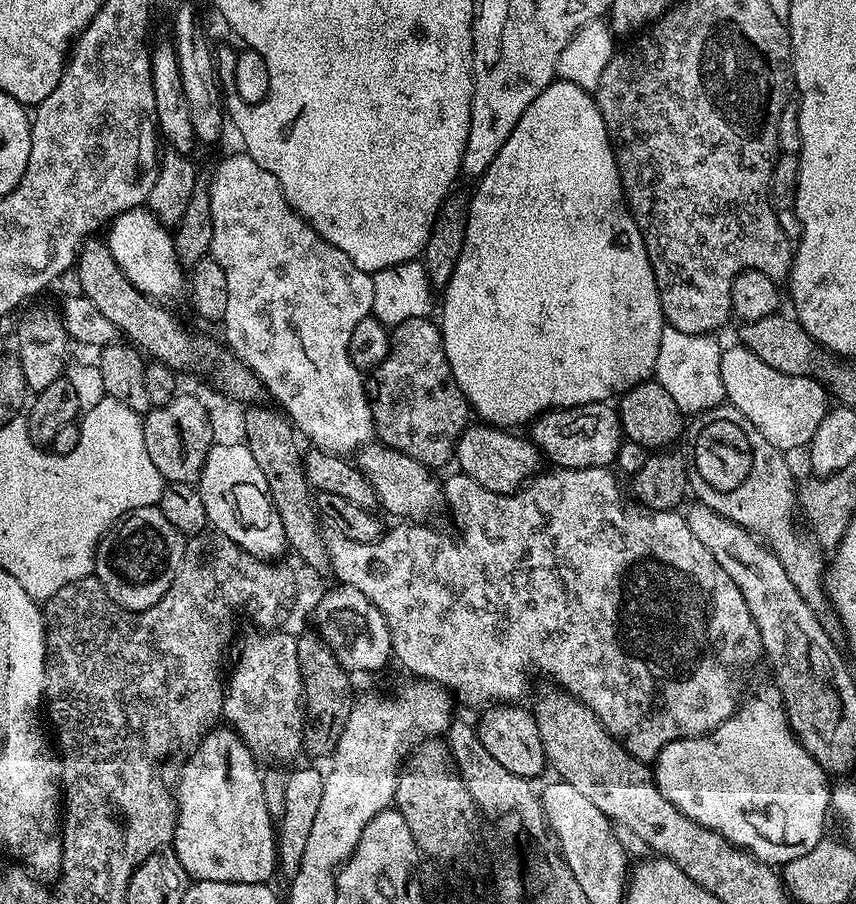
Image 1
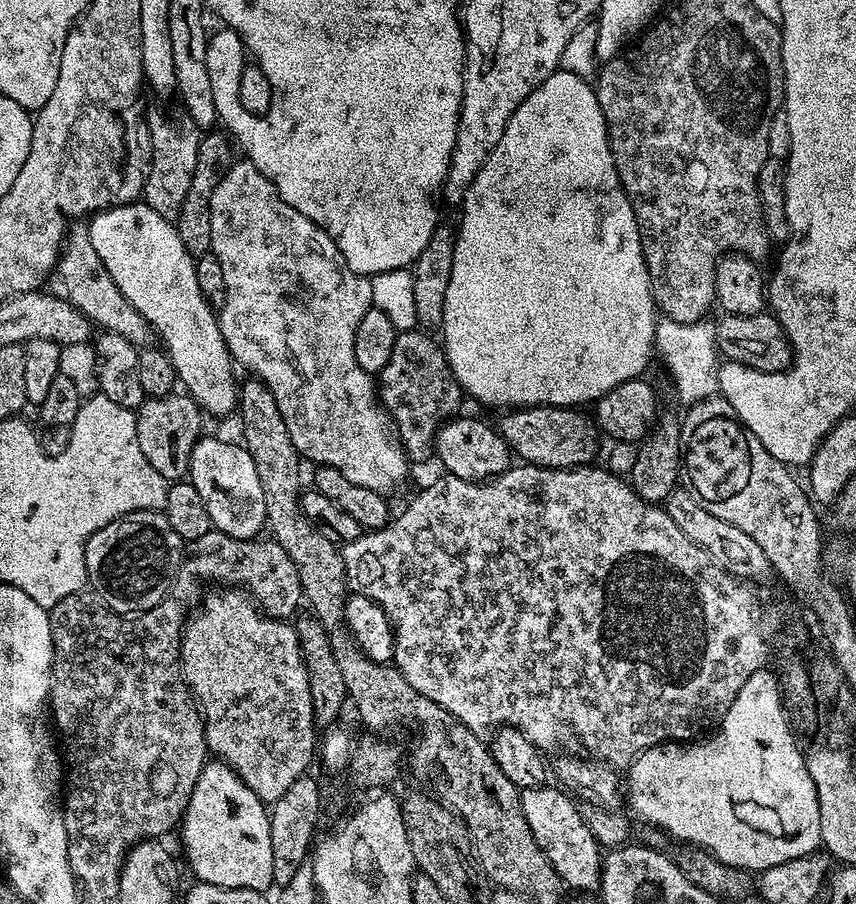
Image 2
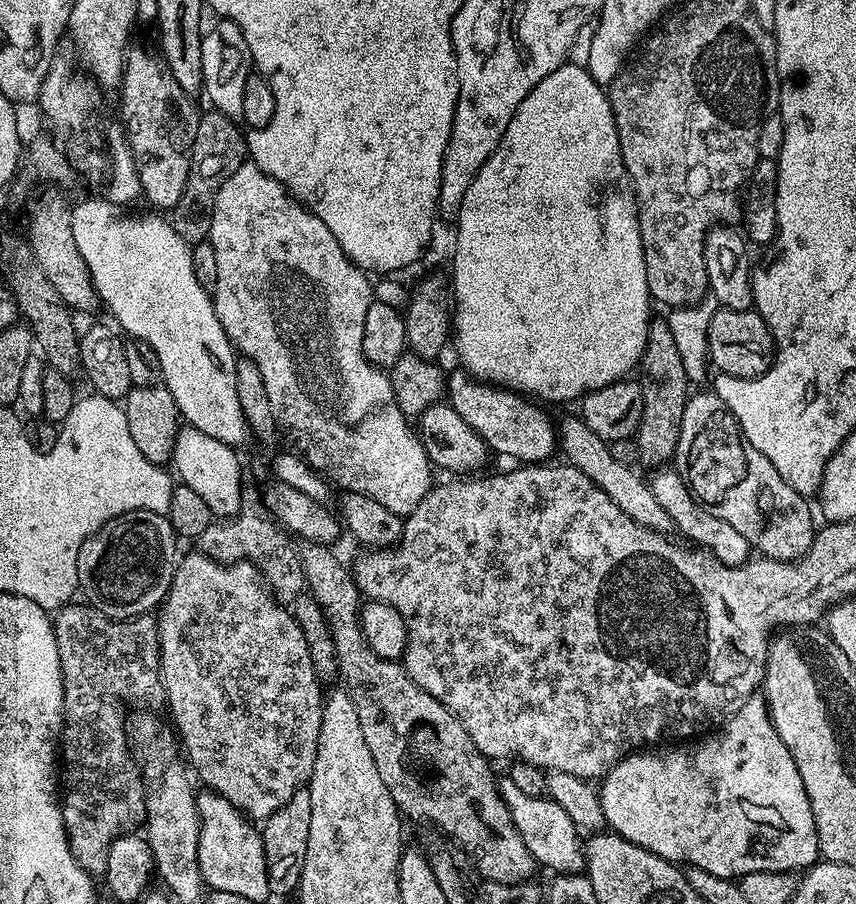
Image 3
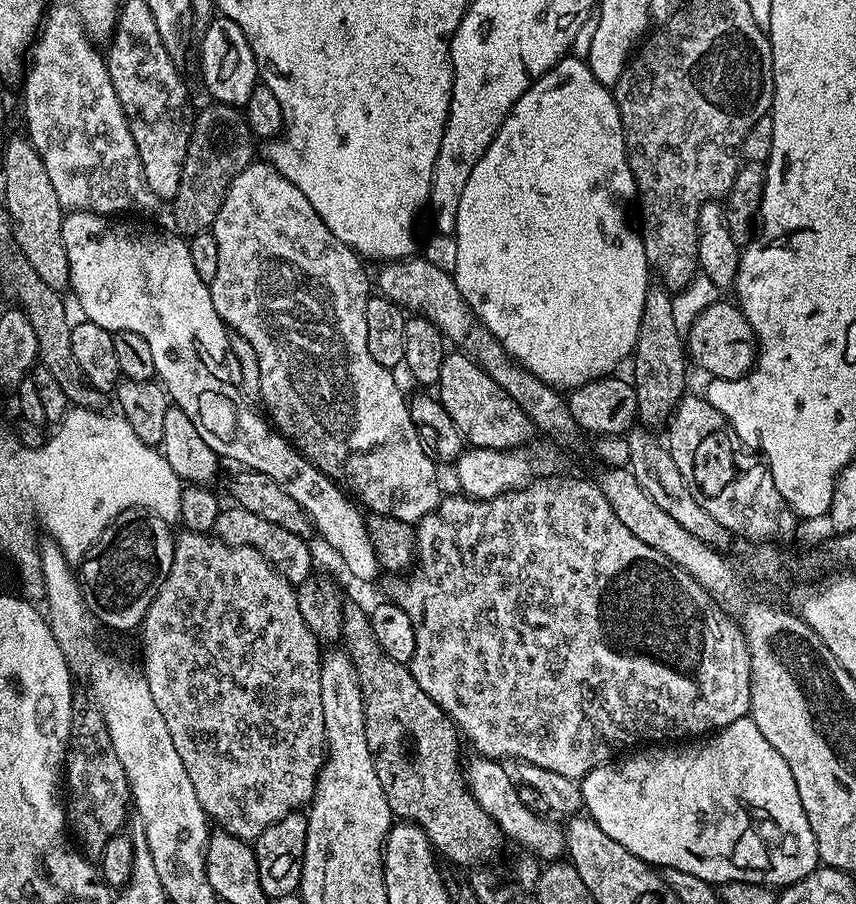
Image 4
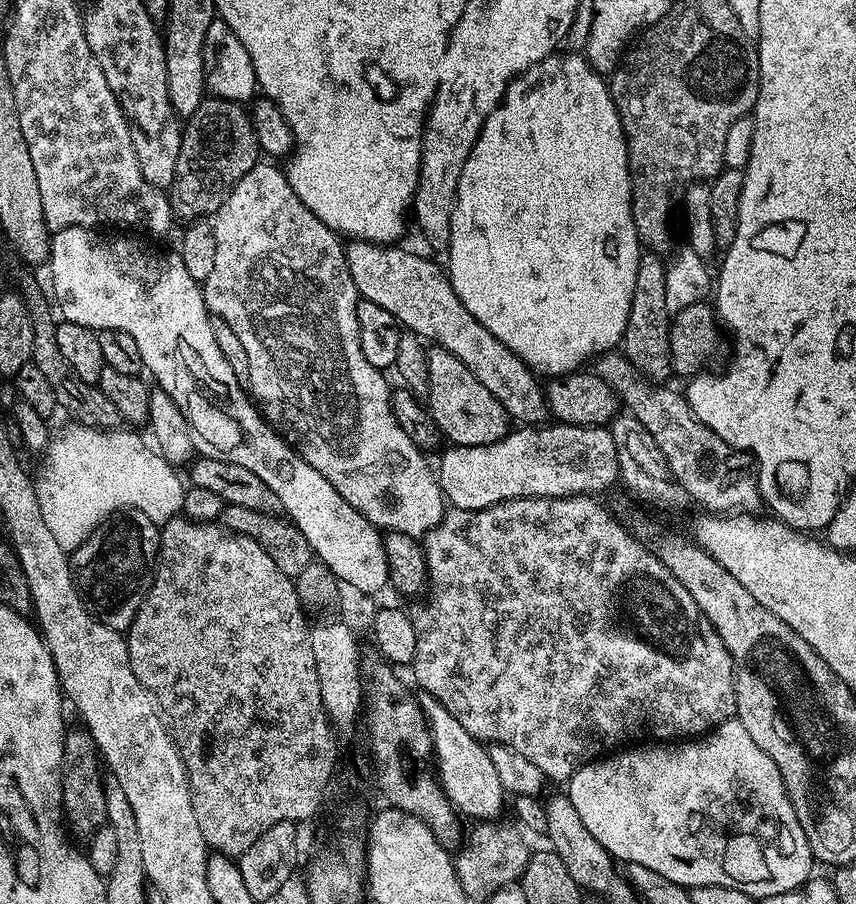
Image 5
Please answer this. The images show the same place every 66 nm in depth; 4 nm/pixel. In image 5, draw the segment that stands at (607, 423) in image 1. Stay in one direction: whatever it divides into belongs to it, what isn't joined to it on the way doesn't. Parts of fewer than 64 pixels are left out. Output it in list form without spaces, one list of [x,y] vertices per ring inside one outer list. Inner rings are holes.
[[[433,347],[428,354],[428,394],[426,397],[426,407],[432,413],[432,417],[436,419],[441,433],[445,437],[452,439],[453,445],[462,447],[482,446],[483,444],[498,442],[510,431],[510,417],[500,404],[498,398],[494,396],[475,377],[474,374],[458,359],[454,354],[448,352],[441,347]]]

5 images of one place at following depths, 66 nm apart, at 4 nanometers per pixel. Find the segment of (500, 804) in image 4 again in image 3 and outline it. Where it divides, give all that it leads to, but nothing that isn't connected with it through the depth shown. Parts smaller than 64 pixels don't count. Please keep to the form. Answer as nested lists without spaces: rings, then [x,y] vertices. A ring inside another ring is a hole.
[[[509,778],[501,779],[498,787],[500,797],[510,810],[513,826],[518,830],[518,834],[522,834],[522,842],[526,842],[526,848],[530,850],[530,854],[541,869],[549,868],[549,873],[552,874],[580,874],[585,871],[581,833],[570,818],[570,814],[566,814],[566,810],[562,810],[558,802],[544,796],[531,797],[518,790]]]

